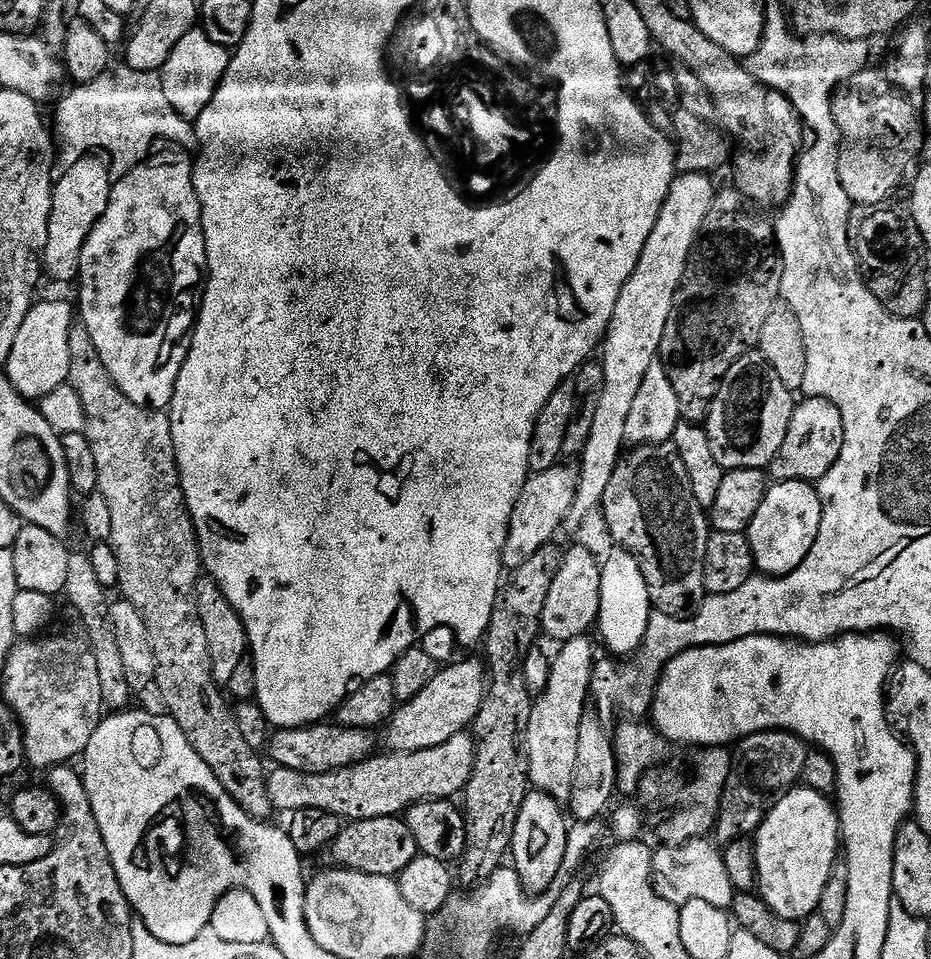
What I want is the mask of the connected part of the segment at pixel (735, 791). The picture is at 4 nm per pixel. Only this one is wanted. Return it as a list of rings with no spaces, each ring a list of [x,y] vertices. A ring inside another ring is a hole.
[[[779,730],[750,734],[735,745],[732,752],[732,773],[724,788],[719,818],[714,829],[719,845],[745,839],[760,828],[773,803],[774,790],[787,791],[803,777],[809,751],[809,745],[799,736]]]

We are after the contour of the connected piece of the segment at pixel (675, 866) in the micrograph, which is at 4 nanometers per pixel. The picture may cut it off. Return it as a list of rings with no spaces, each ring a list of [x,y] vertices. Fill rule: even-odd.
[[[711,839],[691,840],[685,844],[669,844],[657,847],[652,853],[652,884],[656,887],[656,893],[666,902],[677,906],[697,900],[698,902],[710,902],[710,906],[731,909],[734,898],[738,895],[735,886],[730,882],[730,874],[726,874],[726,862],[723,851]]]

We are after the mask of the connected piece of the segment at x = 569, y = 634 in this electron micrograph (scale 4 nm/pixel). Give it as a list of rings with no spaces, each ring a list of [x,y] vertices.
[[[576,544],[569,552],[565,551],[560,557],[558,574],[554,574],[554,582],[550,582],[550,590],[546,594],[546,606],[542,606],[540,626],[543,635],[549,636],[555,642],[573,640],[585,636],[597,627],[600,618],[600,595],[602,594],[602,574],[600,573],[601,557],[595,556],[584,544]]]

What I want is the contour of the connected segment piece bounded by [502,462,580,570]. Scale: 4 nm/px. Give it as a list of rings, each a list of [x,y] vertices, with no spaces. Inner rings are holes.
[[[561,462],[550,470],[529,475],[524,483],[522,494],[516,499],[506,546],[502,550],[505,569],[522,566],[522,562],[544,548],[545,544],[553,543],[557,539],[556,531],[567,521],[568,512],[574,506],[576,484],[580,481],[579,471],[575,467],[567,468],[566,464]]]

